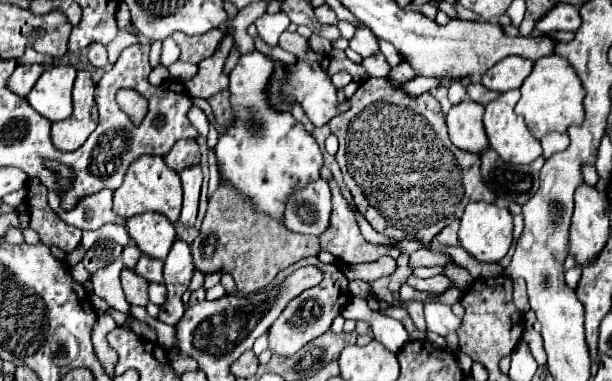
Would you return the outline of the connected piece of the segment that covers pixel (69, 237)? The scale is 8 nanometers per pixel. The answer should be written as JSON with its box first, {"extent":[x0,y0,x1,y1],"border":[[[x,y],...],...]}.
{"extent":[26,178,82,252],"border":[[[32,178],[28,182],[26,202],[30,208],[30,228],[38,232],[40,240],[46,246],[56,246],[62,252],[70,252],[78,246],[82,238],[82,230],[58,218],[58,214],[48,206],[46,186],[38,178]]]}

